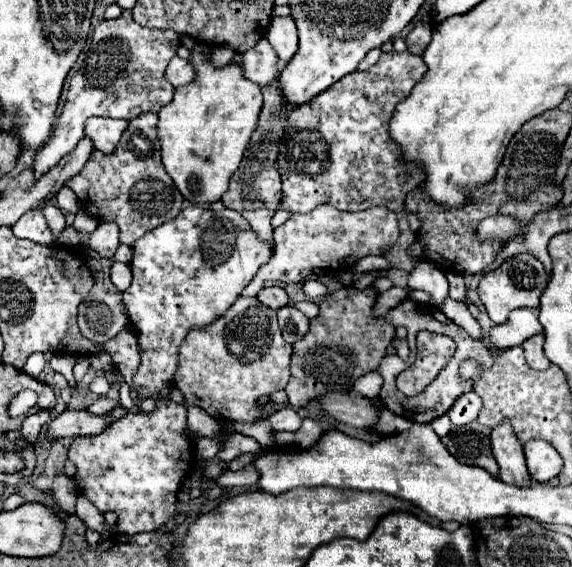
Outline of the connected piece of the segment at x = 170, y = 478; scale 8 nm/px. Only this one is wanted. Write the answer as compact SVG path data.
M190 205L180 211L180 215L160 227L154 227L150 233L140 237L134 243L132 257L132 285L124 291L124 305L128 309L132 325L138 329L138 351L140 351L140 367L132 377L132 389L138 401L144 401L138 395L138 389L150 391L154 397L154 409L144 413L126 413L124 417L110 423L100 435L76 437L68 449L68 459L76 465L76 483L80 487L80 495L92 501L100 513L114 511L118 515L116 531L124 535L136 535L146 531L162 529L176 511L176 493L182 487L184 479L196 467L194 443L186 435L186 407L172 401L170 391L174 387L174 375L178 371L178 349L186 335L192 329L204 329L206 325L220 319L232 303L240 297L242 289L252 281L258 269L270 259L272 247L270 243L258 241L244 217L232 209L224 209L220 213Z

